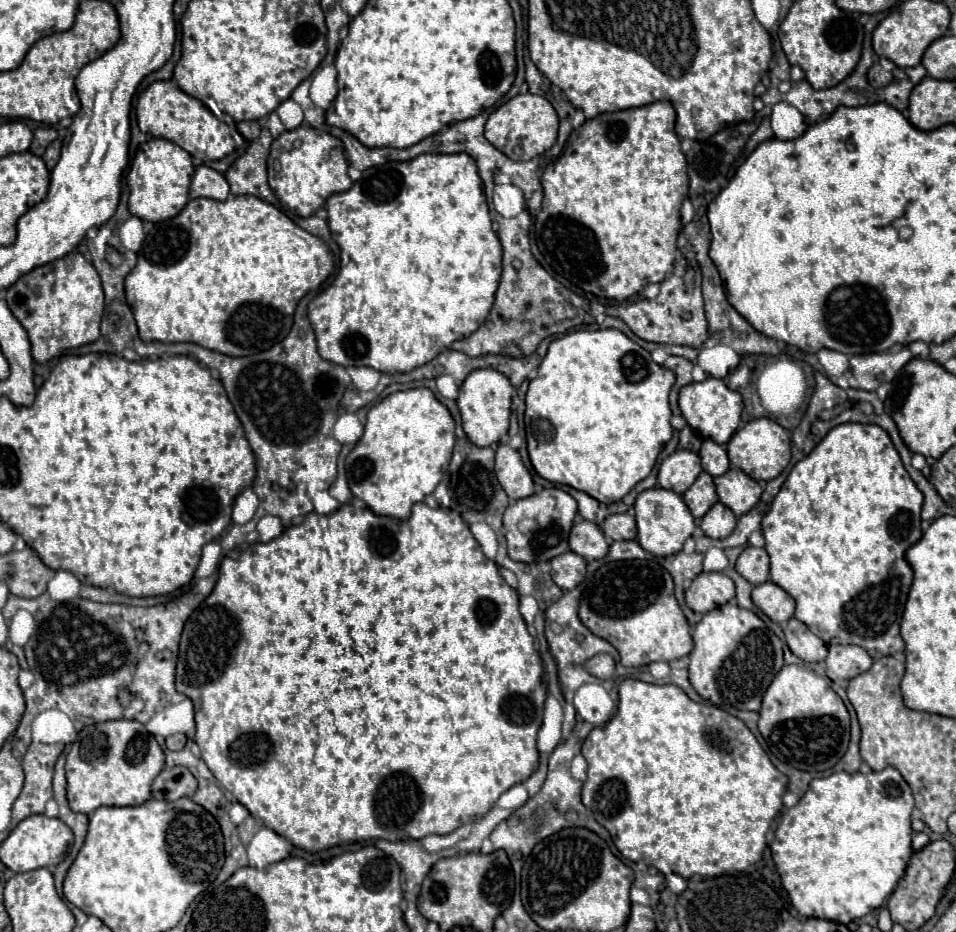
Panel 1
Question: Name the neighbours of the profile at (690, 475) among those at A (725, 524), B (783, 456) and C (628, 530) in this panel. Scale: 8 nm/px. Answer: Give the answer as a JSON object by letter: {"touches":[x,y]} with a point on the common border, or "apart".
{"A":"apart","B":"apart","C":"apart"}

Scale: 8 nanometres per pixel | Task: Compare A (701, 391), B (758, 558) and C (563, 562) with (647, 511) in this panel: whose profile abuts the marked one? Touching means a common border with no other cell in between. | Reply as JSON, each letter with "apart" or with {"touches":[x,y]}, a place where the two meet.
{"A":"apart","B":"apart","C":"apart"}

